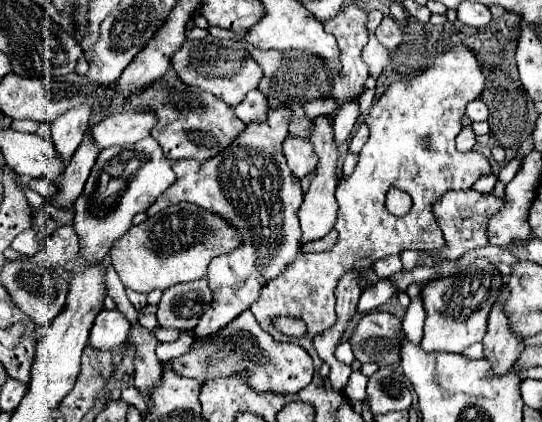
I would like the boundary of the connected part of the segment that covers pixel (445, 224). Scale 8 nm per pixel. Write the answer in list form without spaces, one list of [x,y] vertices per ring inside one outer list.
[[[450,190],[446,194],[442,194],[436,202],[434,202],[434,216],[438,220],[438,226],[444,232],[444,240],[446,240],[446,248],[442,252],[434,252],[434,258],[452,258],[458,260],[462,258],[468,250],[480,248],[490,244],[490,238],[486,236],[486,224],[490,222],[490,218],[494,214],[498,214],[498,210],[504,208],[504,198],[496,198],[496,200],[484,200],[484,194],[476,192],[476,190],[466,190],[466,192],[458,192],[458,190]]]

